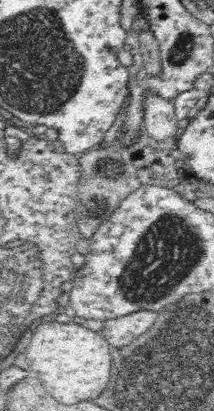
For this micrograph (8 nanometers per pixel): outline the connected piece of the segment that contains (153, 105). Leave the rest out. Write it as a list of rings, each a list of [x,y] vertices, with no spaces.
[[[146,93],[144,97],[144,131],[150,138],[163,142],[179,135],[181,122],[176,117],[173,102],[162,99],[155,93]]]

